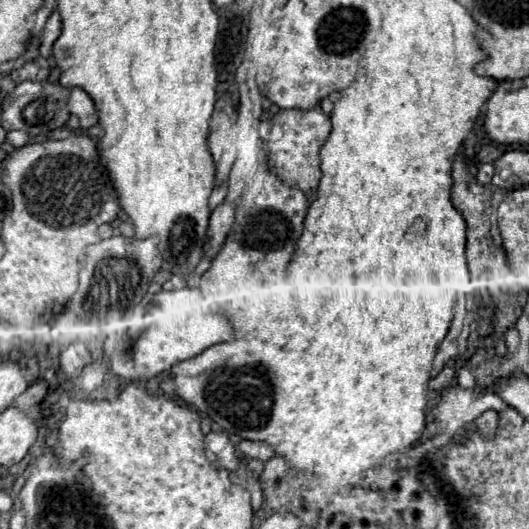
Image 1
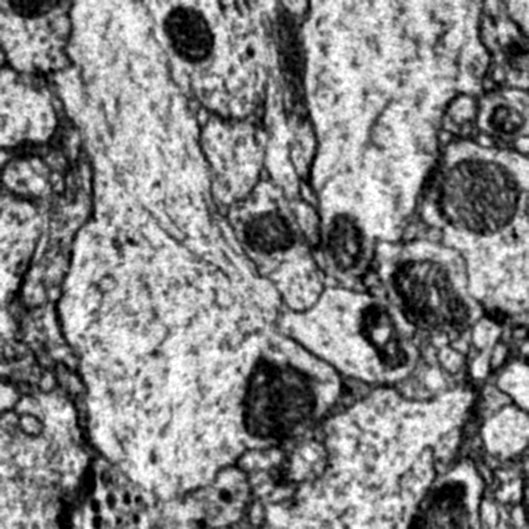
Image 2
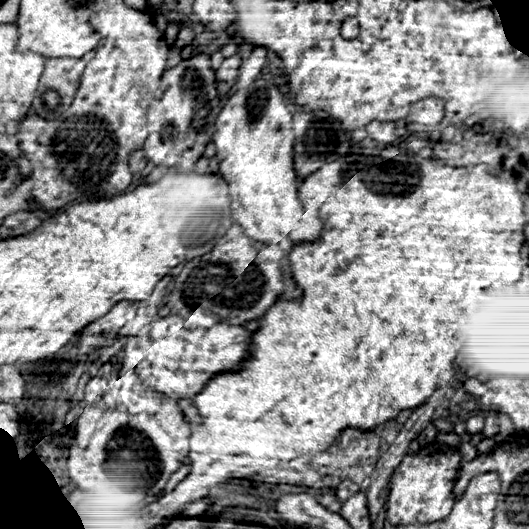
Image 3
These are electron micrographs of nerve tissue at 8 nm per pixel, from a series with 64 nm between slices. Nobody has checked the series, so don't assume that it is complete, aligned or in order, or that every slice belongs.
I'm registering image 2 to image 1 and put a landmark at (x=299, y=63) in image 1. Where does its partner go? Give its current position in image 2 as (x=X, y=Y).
(x=228, y=71)

